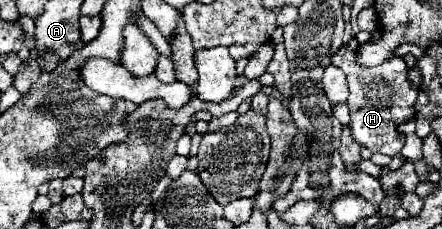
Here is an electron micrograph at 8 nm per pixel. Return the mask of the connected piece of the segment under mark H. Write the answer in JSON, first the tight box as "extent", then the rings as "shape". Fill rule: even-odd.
{"extent":[332,45,418,157],"shape":[[[346,45],[338,49],[332,57],[332,65],[342,69],[348,79],[350,97],[346,101],[350,109],[350,133],[352,137],[368,147],[372,153],[384,153],[388,157],[400,155],[404,145],[404,133],[398,131],[398,125],[416,117],[414,103],[418,99],[418,91],[408,81],[408,69],[402,57],[390,57],[382,65],[366,67],[358,63],[358,53],[348,49]]]}

